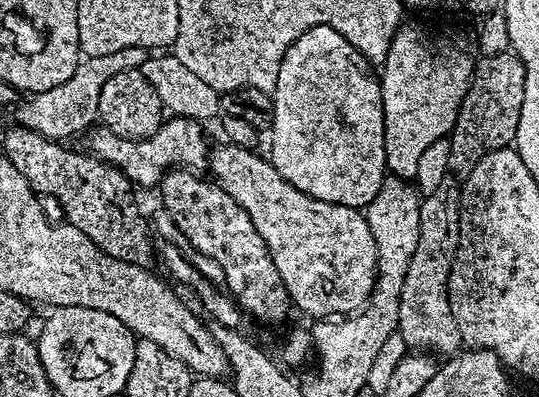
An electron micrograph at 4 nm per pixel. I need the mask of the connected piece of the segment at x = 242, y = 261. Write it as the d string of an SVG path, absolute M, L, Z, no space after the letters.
M176 168L168 170L159 182L157 193L163 201L162 209L181 228L185 236L187 246L195 249L196 255L204 258L212 258L221 264L225 272L225 290L235 299L244 315L256 318L259 322L279 322L290 310L293 310L291 298L287 295L285 284L281 280L281 272L277 272L277 264L273 264L273 256L261 236L261 232L253 226L253 220L249 218L249 212L229 196L214 181L206 182L203 178L198 178L196 171L191 168Z

